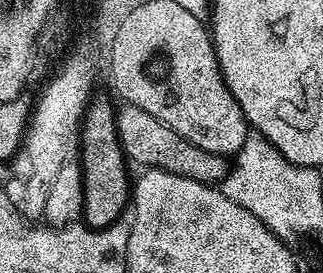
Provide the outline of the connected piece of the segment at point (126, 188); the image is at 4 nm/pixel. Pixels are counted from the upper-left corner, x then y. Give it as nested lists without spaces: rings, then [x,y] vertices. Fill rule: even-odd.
[[[92,97],[83,114],[79,145],[83,167],[83,212],[82,221],[93,230],[100,230],[120,221],[123,209],[128,209],[133,194],[133,182],[127,179],[128,159],[123,153],[123,145],[117,132],[116,103],[107,98]]]

